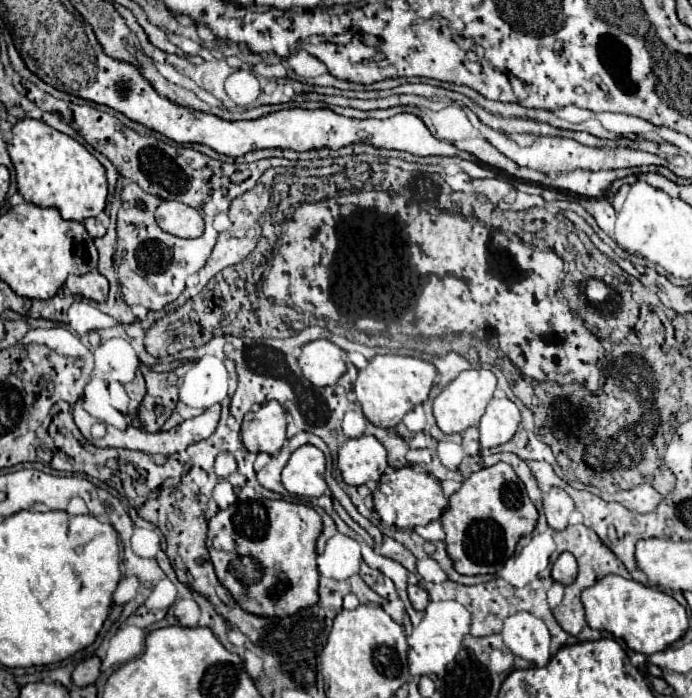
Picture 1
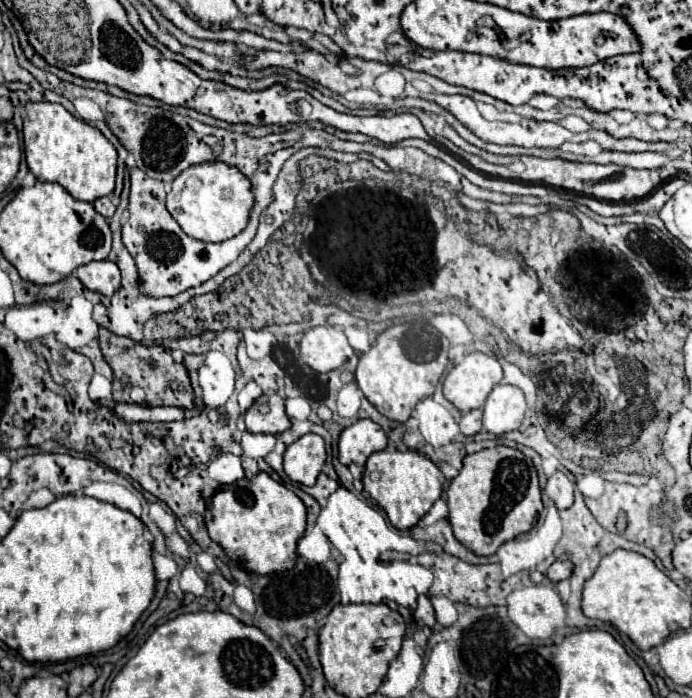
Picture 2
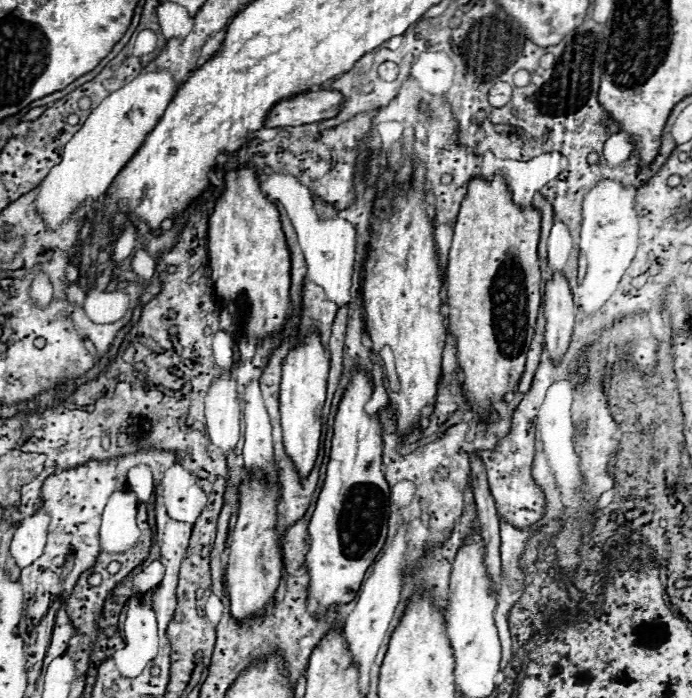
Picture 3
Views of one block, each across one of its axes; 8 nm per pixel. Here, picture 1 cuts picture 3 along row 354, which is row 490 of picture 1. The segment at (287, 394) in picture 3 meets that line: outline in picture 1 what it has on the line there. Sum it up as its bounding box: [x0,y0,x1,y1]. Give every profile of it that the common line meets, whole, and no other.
[282,444,328,498]

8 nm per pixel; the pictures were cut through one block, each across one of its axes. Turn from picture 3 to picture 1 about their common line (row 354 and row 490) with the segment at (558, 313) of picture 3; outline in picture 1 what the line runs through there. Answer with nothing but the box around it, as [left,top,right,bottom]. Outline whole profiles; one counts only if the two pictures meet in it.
[544,488,574,530]

